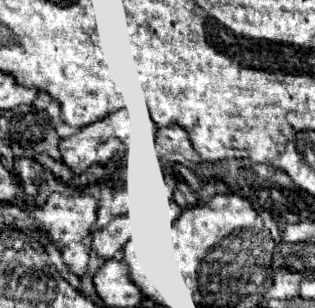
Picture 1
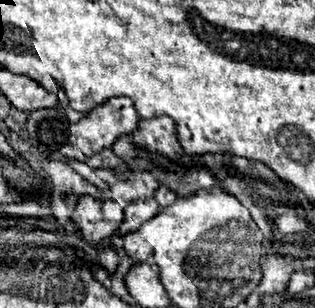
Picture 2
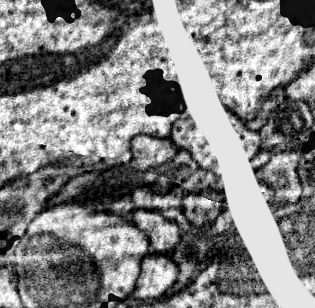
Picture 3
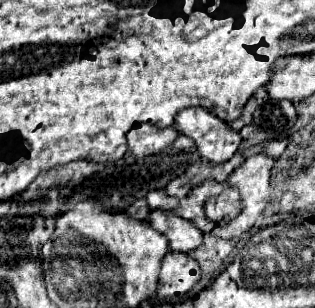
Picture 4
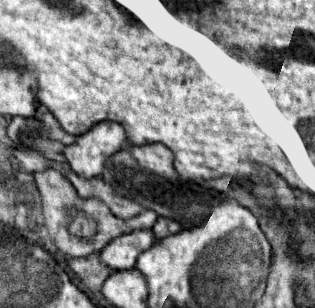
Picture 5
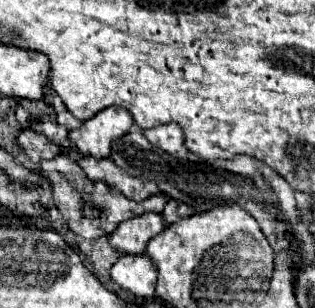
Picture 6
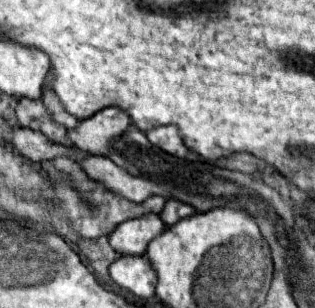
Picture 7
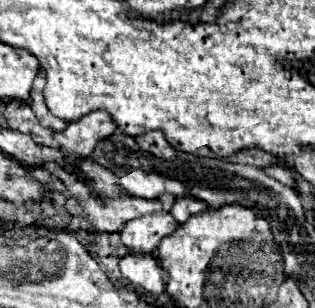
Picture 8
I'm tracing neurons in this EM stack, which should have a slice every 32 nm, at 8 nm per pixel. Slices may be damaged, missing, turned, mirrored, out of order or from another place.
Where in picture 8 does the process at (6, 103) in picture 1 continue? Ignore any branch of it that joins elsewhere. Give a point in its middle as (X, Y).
(8, 74)

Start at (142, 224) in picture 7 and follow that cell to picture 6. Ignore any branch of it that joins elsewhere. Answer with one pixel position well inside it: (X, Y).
(131, 237)

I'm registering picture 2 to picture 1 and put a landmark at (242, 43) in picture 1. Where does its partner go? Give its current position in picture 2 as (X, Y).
(225, 36)

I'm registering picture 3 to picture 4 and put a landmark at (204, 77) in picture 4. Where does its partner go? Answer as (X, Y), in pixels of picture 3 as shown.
(227, 75)

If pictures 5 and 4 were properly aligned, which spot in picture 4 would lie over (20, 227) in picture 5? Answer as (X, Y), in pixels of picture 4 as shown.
(285, 212)

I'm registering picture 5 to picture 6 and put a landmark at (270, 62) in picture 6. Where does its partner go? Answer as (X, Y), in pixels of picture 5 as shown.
(272, 65)

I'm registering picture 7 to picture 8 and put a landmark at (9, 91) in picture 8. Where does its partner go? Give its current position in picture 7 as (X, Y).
(20, 87)

